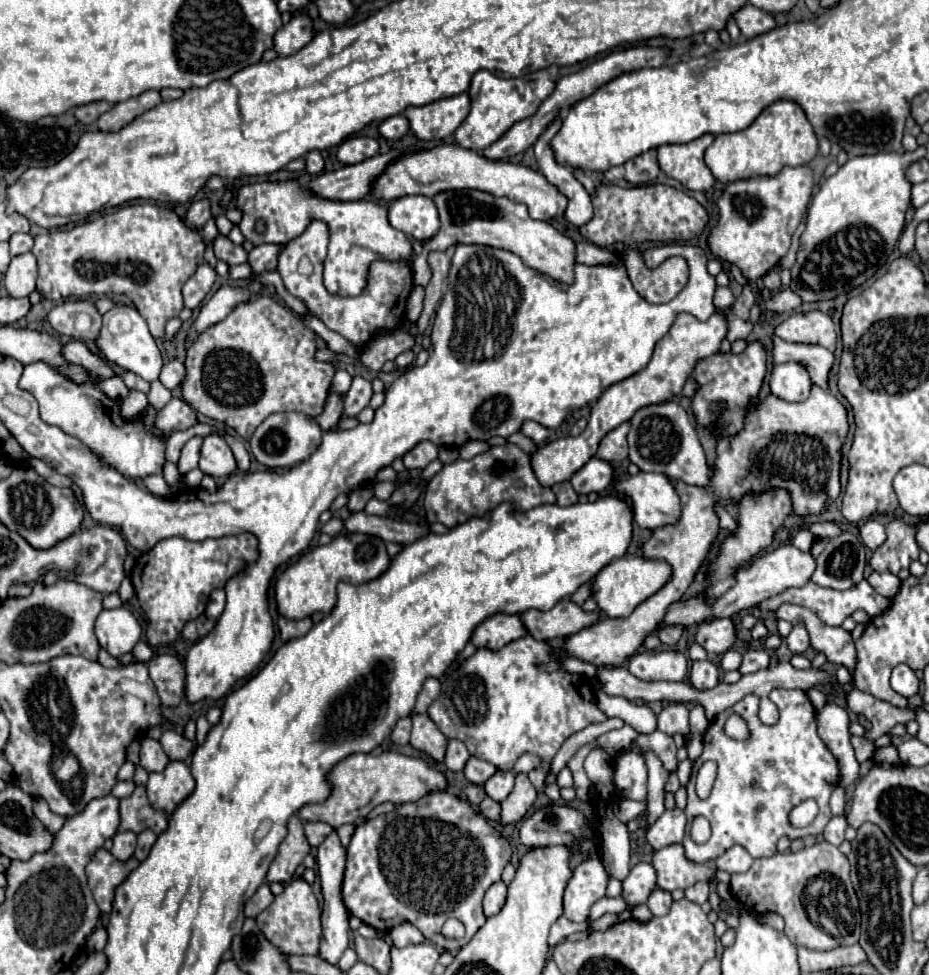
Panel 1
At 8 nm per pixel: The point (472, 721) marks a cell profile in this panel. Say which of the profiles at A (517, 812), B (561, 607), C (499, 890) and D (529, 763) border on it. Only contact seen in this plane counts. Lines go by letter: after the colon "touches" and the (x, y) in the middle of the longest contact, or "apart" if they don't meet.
A: touches (532, 783)
B: touches (536, 639)
C: apart
D: touches (529, 754)

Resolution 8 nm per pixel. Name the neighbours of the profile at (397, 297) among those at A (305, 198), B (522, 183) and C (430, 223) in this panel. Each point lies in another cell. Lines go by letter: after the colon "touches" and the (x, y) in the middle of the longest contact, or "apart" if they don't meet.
A: touches (365, 277)
B: apart
C: apart

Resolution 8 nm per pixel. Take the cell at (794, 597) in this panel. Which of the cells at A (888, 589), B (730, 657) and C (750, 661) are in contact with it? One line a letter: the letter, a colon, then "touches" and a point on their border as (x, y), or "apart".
A: touches (876, 590)
B: apart
C: apart

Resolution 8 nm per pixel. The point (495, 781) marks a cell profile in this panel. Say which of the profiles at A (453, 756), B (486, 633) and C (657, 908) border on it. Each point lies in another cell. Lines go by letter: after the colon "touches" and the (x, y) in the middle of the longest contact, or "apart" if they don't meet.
A: apart
B: apart
C: apart

